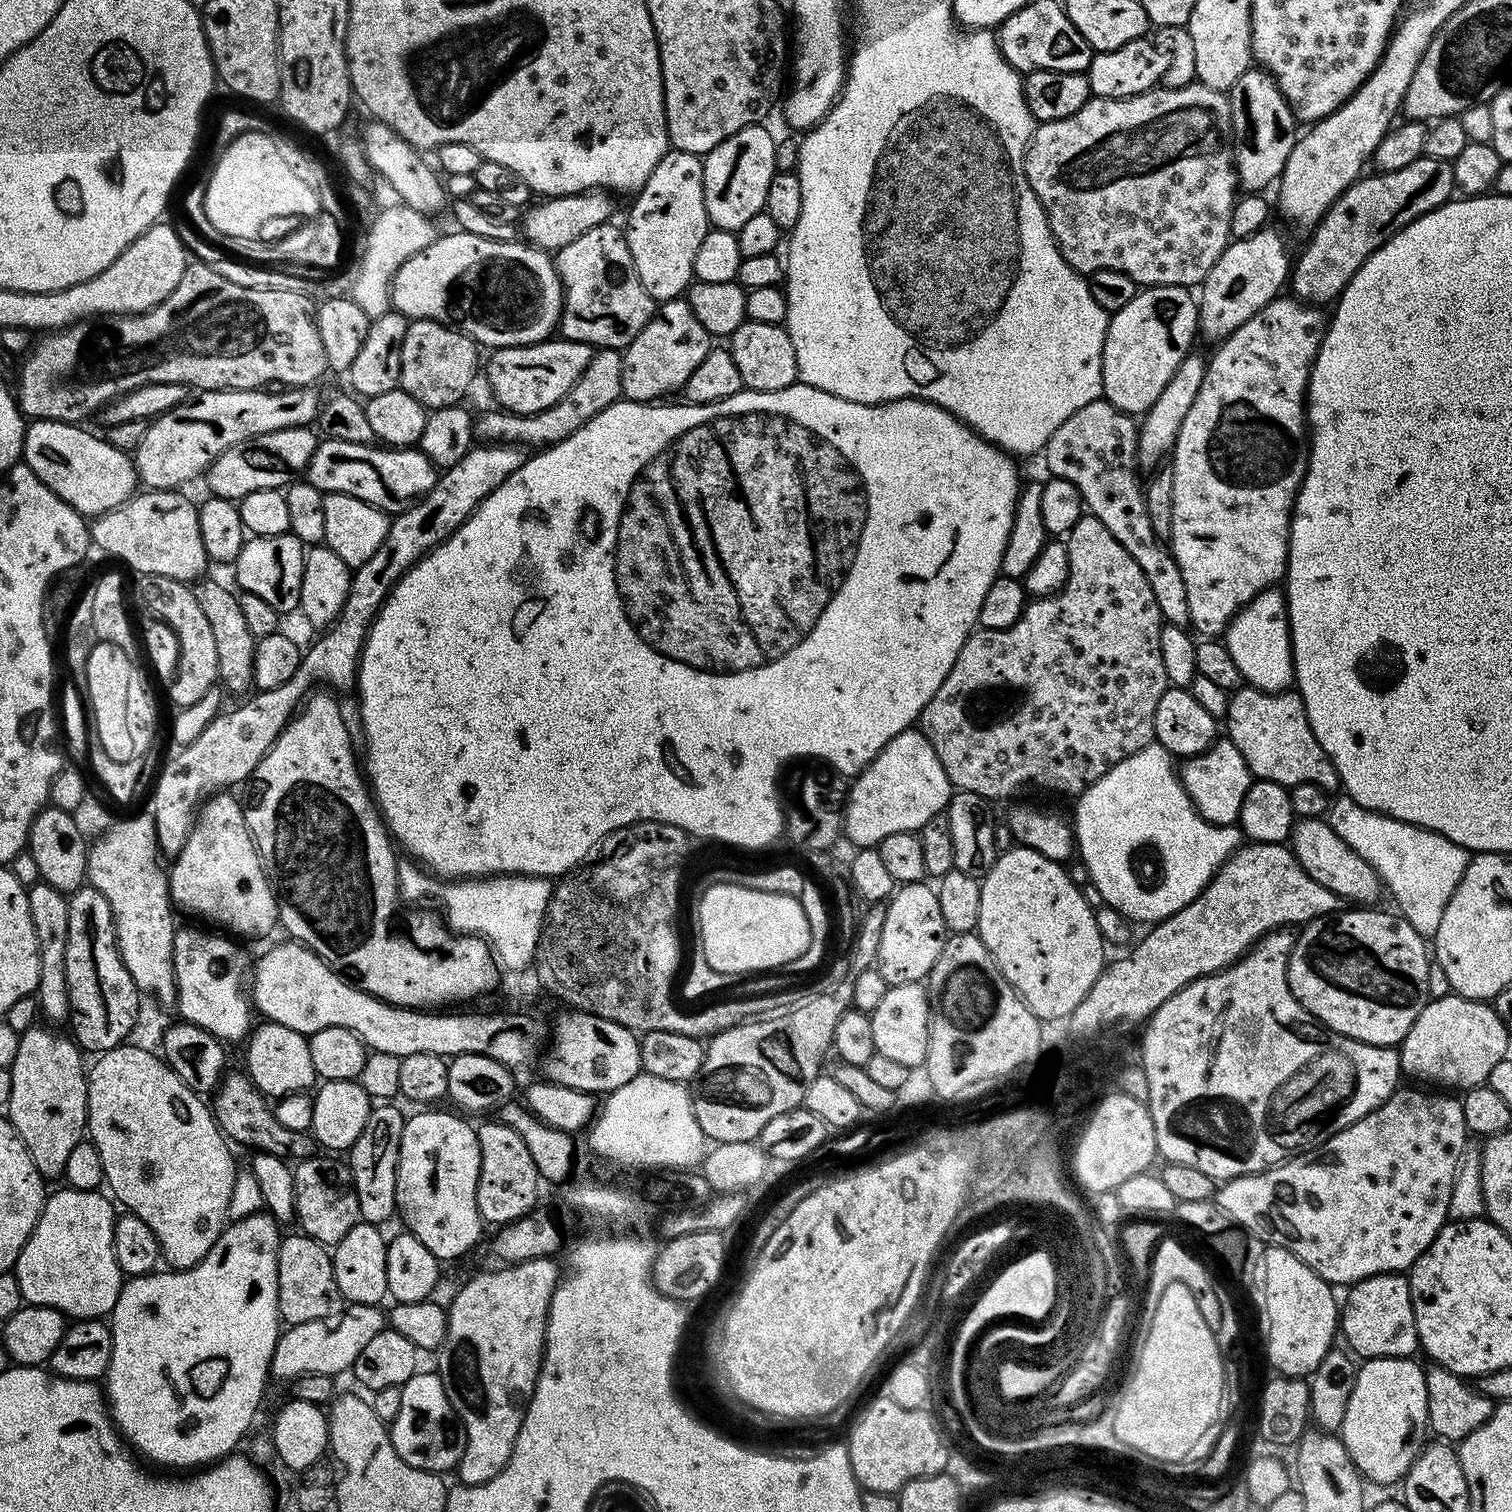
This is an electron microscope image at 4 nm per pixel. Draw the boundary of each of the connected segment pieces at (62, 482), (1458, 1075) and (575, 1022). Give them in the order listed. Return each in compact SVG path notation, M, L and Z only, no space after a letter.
M33 419L24 429L22 460L46 487L62 498L62 502L85 518L95 518L125 504L137 491L138 477L129 453L80 428L83 427L66 424L63 420Z
M1455 994L1437 1000L1429 999L1422 1014L1418 1014L1414 1026L1410 1026L1406 1038L1398 1045L1400 1071L1405 1077L1413 1076L1416 1079L1413 1081L1429 1080L1432 1083L1429 1085L1443 1086L1448 1090L1477 1088L1479 1084L1487 1081L1490 1070L1494 1070L1494 1066L1498 1066L1498 1062L1502 1062L1509 1055L1508 1040L1510 1040L1510 1033L1506 1030L1506 1026L1502 1026L1502 1018L1498 1018L1495 1007L1491 1003L1468 1000L1464 996Z
M564 1010L556 1020L552 1028L552 1040L556 1048L552 1048L543 1057L544 1076L543 1079L550 1084L561 1084L567 1088L573 1088L579 1092L590 1092L593 1094L607 1094L618 1090L618 1086L626 1086L638 1075L641 1075L640 1067L640 1042L637 1033L629 1030L626 1026L618 1026L618 1022L610 1022L601 1016L591 1016L589 1012L579 1010Z

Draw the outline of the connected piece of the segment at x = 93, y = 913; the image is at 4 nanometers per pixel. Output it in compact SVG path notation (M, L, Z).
M85 886L68 896L70 926L66 942L66 982L71 1035L85 1053L99 1054L127 1041L138 1015L142 993L123 964L116 944L110 904L94 887Z

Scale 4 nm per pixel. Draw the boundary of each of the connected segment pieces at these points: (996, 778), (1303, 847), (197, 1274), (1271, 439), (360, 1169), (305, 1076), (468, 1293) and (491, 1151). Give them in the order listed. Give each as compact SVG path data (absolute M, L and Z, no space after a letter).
M1081 516L1068 531L1066 543L1070 566L1064 589L1055 596L1042 596L1025 603L1024 612L1014 626L1002 630L980 628L973 631L958 658L954 658L954 666L950 666L946 682L938 686L938 694L934 694L934 698L930 698L922 710L918 721L919 731L924 733L930 746L934 746L934 754L938 754L938 762L942 762L942 770L946 770L946 778L953 789L973 792L989 802L1008 800L1023 788L1041 788L1044 792L1061 792L1064 796L1076 798L1087 790L1089 784L1098 782L1098 778L1102 778L1102 774L1109 772L1115 764L1138 754L1138 750L1155 741L1154 710L1158 710L1158 702L1170 685L1166 678L1166 666L1162 666L1162 617L1154 590L1150 590L1150 582L1146 582L1146 574L1142 574L1142 566L1138 566L1138 562L1134 562L1134 558L1122 550L1122 542L1118 542L1118 538L1114 538L1114 534L1110 534L1110 530L1106 530L1096 516Z
M1297 819L1292 825L1290 847L1302 870L1306 870L1306 874L1310 874L1314 882L1338 894L1341 901L1353 900L1351 903L1356 906L1372 906L1377 903L1375 900L1379 898L1380 892L1382 893L1380 877L1370 866L1370 862L1366 862L1366 858L1354 854L1354 850L1350 850L1346 842L1342 842L1335 827L1327 819Z
M261 1210L241 1220L231 1221L218 1238L218 1242L214 1242L206 1258L202 1258L202 1262L198 1262L192 1268L157 1270L148 1273L147 1276L133 1276L121 1283L118 1302L110 1313L112 1353L106 1377L106 1383L108 1383L106 1403L117 1432L133 1453L139 1454L149 1465L161 1464L164 1467L161 1469L164 1470L180 1470L176 1468L200 1470L218 1460L223 1460L226 1456L233 1455L239 1449L236 1447L239 1446L240 1439L244 1435L245 1437L249 1435L248 1427L251 1426L252 1419L255 1418L256 1411L260 1408L264 1387L267 1386L268 1380L270 1381L272 1355L282 1331L278 1306L278 1250L281 1239L281 1225L267 1211Z
M1277 298L1264 309L1258 310L1249 321L1228 337L1219 341L1212 360L1207 361L1202 378L1202 390L1182 422L1182 430L1176 439L1176 447L1170 453L1170 471L1174 482L1174 522L1170 537L1170 551L1182 570L1182 582L1186 582L1186 602L1190 606L1189 625L1204 638L1216 638L1227 629L1228 623L1250 603L1259 592L1279 585L1288 570L1288 535L1292 525L1292 508L1296 505L1296 495L1304 481L1308 469L1309 437L1306 435L1306 397L1308 394L1308 375L1312 373L1312 363L1324 341L1326 316L1319 307L1295 298Z
M380 1102L373 1107L370 1118L366 1118L366 1126L362 1134L358 1134L358 1142L346 1153L346 1163L352 1169L352 1181L358 1194L358 1210L361 1221L365 1224L384 1226L391 1216L397 1215L396 1207L396 1175L400 1161L400 1143L406 1119L405 1113L396 1109L392 1102Z
M260 1022L247 1037L247 1044L248 1053L244 1056L248 1063L246 1074L263 1096L279 1098L295 1092L308 1092L317 1083L318 1077L314 1070L314 1061L310 1059L310 1046L305 1033L290 1030L290 1026Z
M552 1258L543 1260L527 1260L521 1264L509 1264L507 1266L496 1266L493 1272L480 1272L477 1276L472 1276L456 1292L456 1297L452 1300L452 1305L447 1305L448 1329L444 1335L444 1341L440 1343L438 1351L435 1353L436 1365L435 1371L439 1373L442 1386L445 1387L446 1398L449 1399L450 1406L453 1408L459 1421L464 1428L465 1448L461 1455L458 1465L458 1477L461 1484L481 1484L490 1482L503 1470L510 1462L510 1454L514 1450L514 1442L518 1438L518 1430L524 1421L524 1409L529 1400L532 1399L536 1389L536 1379L540 1373L540 1363L544 1360L544 1335L548 1329L548 1307L552 1301L552 1295L560 1282L562 1268L556 1265L557 1261Z
M492 1118L489 1124L476 1128L476 1137L480 1147L480 1173L476 1205L480 1211L481 1221L485 1225L503 1226L512 1224L527 1216L537 1207L536 1199L540 1196L542 1179L538 1167L534 1164L529 1147L510 1125Z

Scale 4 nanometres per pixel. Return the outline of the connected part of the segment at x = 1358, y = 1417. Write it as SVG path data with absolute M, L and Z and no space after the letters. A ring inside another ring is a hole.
M1382 1358L1381 1360L1365 1359L1359 1365L1354 1394L1350 1394L1350 1402L1346 1406L1346 1418L1342 1422L1338 1433L1344 1441L1350 1458L1356 1463L1356 1469L1365 1481L1373 1480L1376 1484L1396 1484L1403 1481L1413 1462L1420 1456L1429 1435L1428 1403L1426 1402L1426 1382L1424 1368L1416 1365L1412 1358L1395 1360Z

